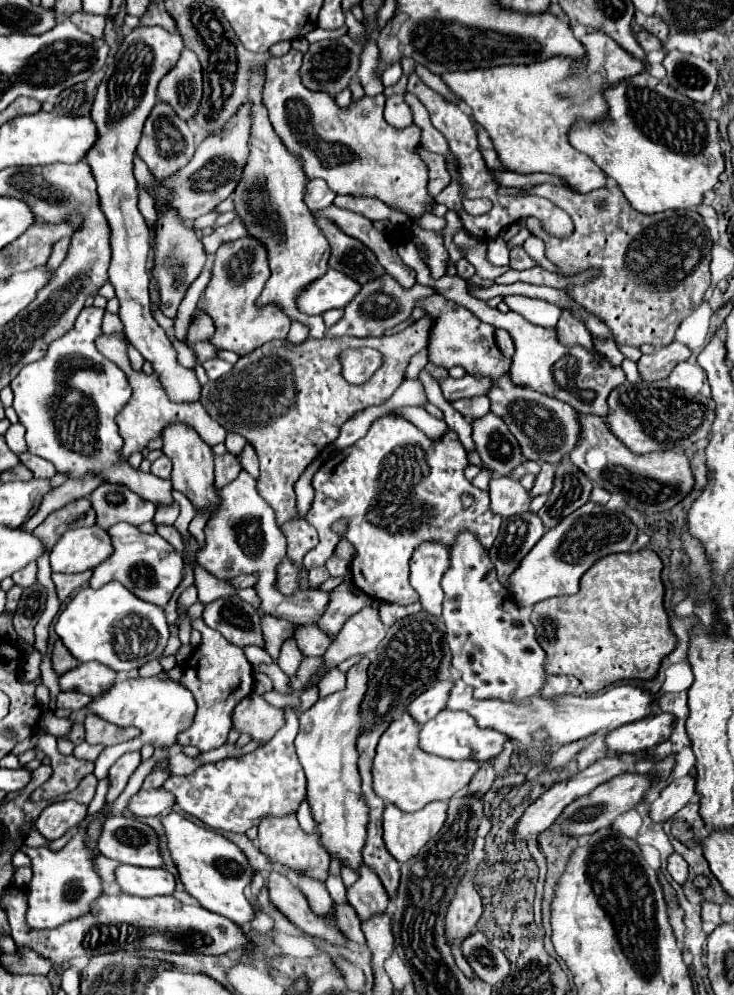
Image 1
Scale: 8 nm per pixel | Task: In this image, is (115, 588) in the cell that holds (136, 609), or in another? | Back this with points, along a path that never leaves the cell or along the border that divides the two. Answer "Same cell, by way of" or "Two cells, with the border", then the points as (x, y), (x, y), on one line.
Same cell, by way of (128, 601)

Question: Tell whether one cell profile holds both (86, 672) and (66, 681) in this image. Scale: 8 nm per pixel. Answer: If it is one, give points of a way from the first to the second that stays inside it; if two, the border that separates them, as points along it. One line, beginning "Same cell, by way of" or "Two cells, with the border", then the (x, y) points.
Same cell, by way of (76, 677)

